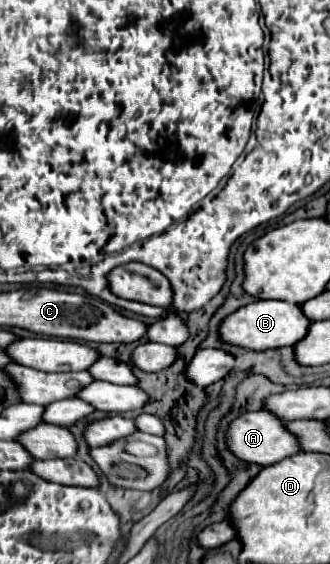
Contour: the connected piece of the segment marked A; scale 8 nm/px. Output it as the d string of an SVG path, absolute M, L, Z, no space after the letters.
M260 409L260 411L254 411L254 413L240 415L230 425L228 443L230 443L230 449L238 457L242 457L242 459L246 459L250 463L260 463L260 465L274 465L274 463L290 457L290 455L300 453L298 435L288 431L286 423L278 415L272 415L268 409Z

